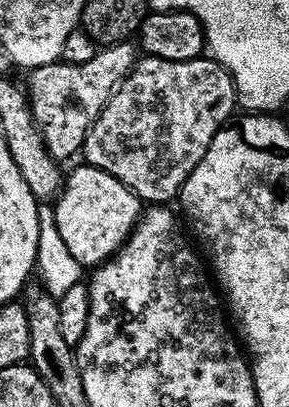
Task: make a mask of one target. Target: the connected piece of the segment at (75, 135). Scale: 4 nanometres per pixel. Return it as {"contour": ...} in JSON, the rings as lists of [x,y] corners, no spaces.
{"contour":[[[131,41],[116,42],[95,51],[89,62],[64,62],[57,60],[30,70],[26,93],[32,108],[32,119],[42,135],[49,158],[65,160],[81,153],[84,141],[108,97],[123,82],[138,61],[138,50]]]}

